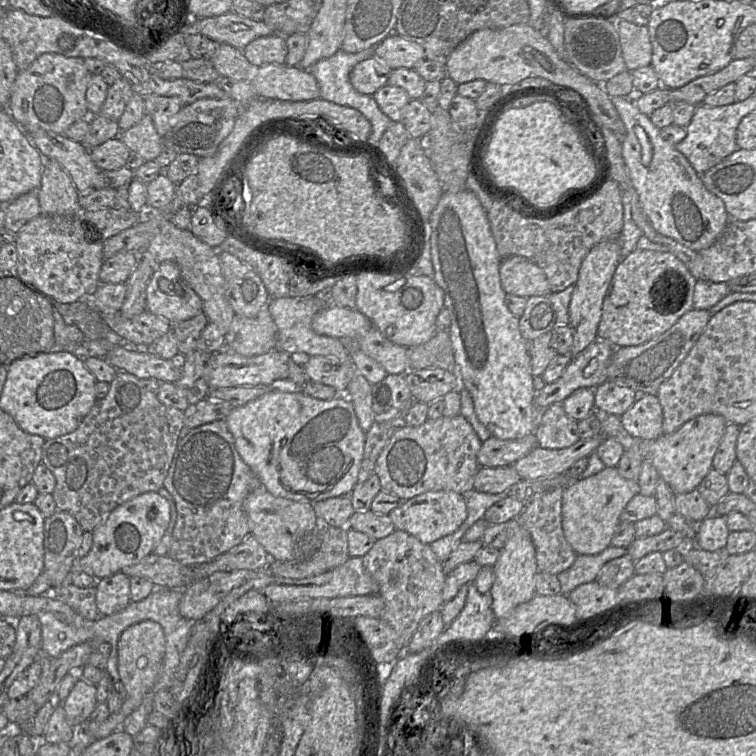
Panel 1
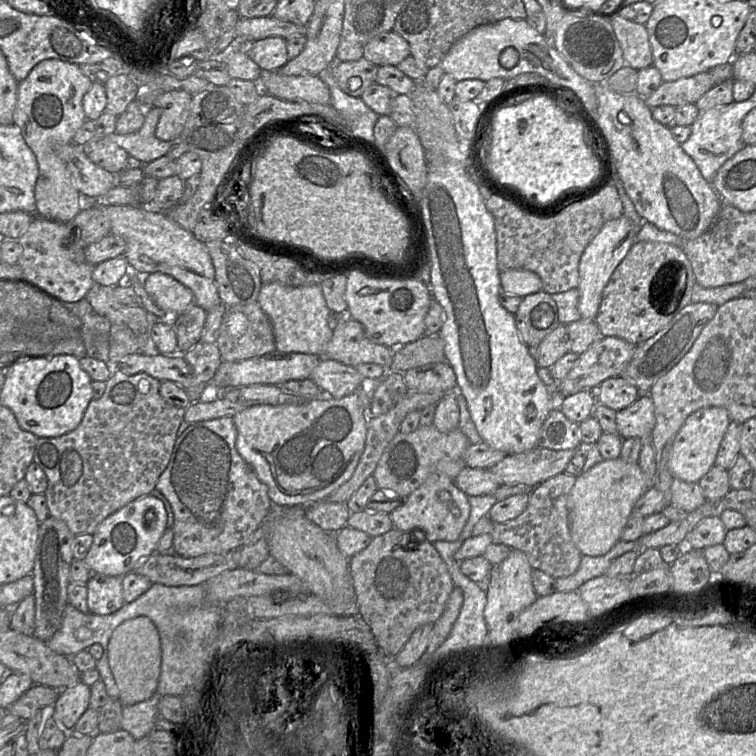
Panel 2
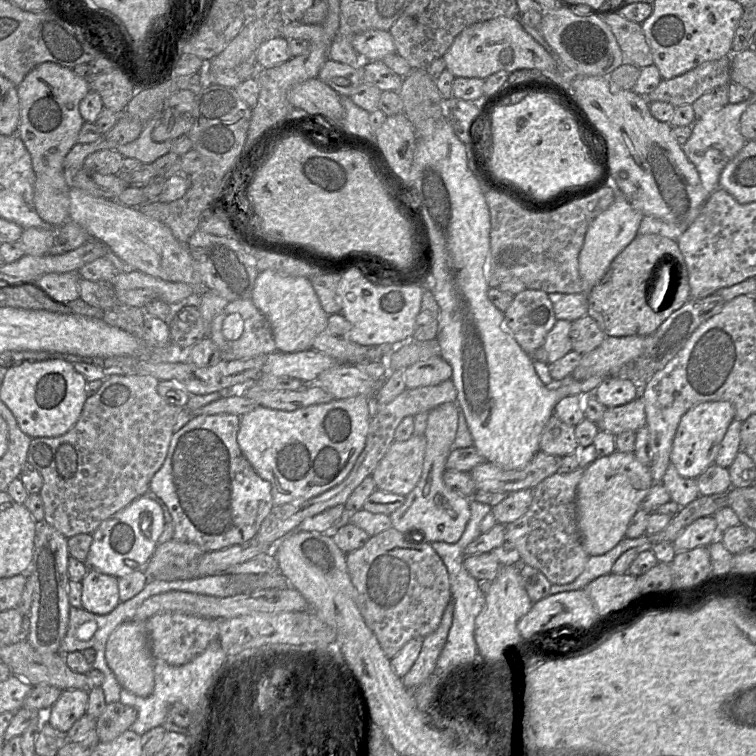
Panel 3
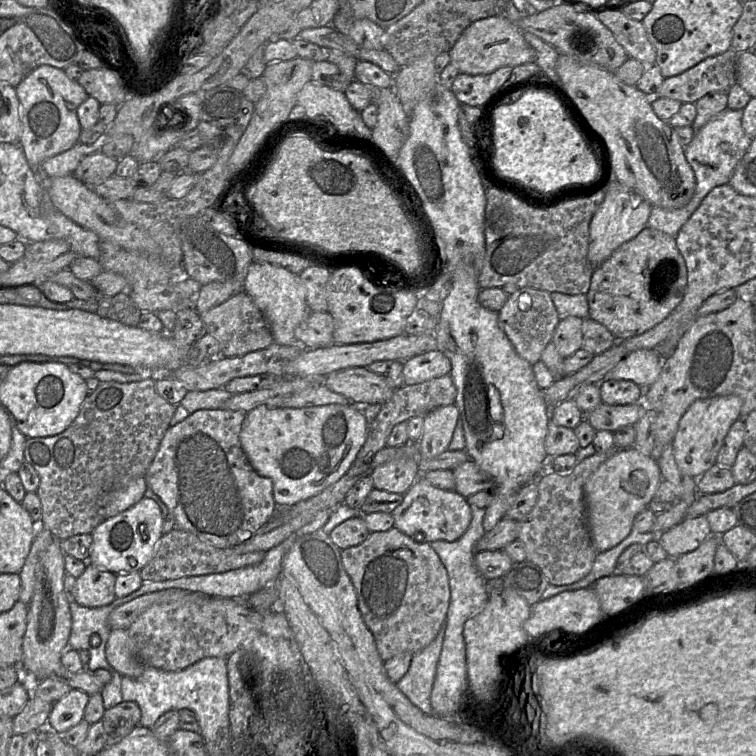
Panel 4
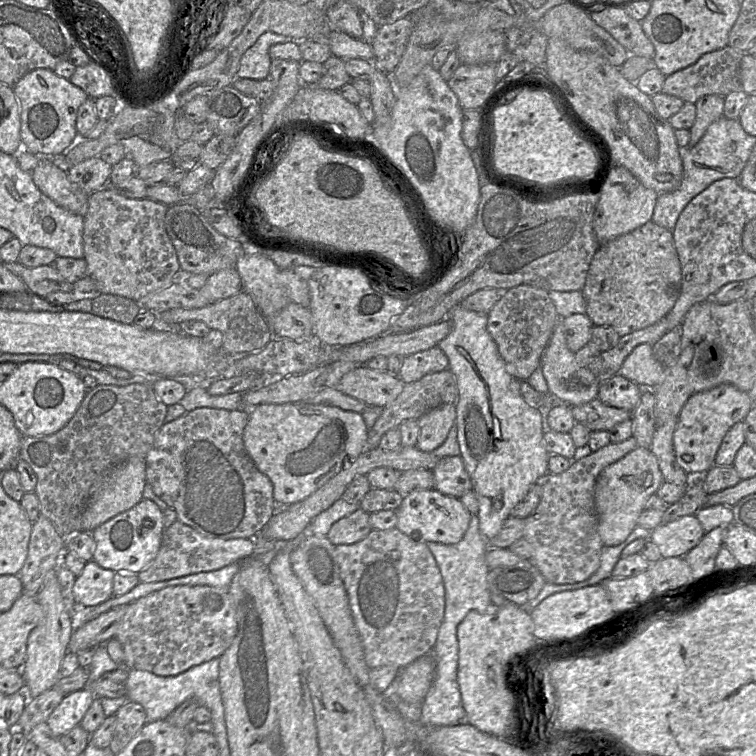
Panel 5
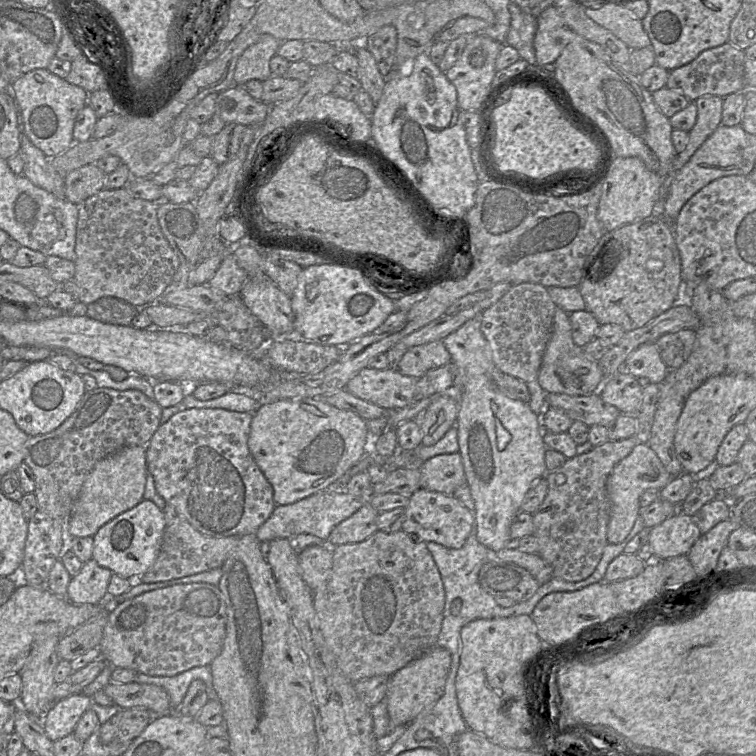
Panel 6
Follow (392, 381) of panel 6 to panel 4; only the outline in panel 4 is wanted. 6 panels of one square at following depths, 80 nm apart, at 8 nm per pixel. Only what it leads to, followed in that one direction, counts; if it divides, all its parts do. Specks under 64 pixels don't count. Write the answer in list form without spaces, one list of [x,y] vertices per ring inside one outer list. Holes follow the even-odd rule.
[[[367,367],[333,371],[326,376],[325,386],[345,396],[349,404],[361,407],[368,404],[384,404],[395,392],[395,389],[389,386],[386,375],[374,373]]]

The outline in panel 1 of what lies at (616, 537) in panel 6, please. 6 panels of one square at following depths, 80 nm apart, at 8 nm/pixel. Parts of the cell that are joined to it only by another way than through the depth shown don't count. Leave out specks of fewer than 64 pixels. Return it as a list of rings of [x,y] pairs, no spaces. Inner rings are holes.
[[[605,467],[600,472],[574,480],[562,495],[562,529],[577,555],[596,555],[611,545],[620,515],[628,502],[639,493],[636,480],[623,478],[617,467]]]

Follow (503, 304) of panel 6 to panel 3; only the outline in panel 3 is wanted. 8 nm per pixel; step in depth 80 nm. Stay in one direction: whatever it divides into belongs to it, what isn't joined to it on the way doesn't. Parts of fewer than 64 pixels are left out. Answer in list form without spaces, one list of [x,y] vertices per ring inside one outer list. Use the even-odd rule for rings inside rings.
[[[525,289],[515,295],[503,314],[509,333],[528,355],[543,346],[557,321],[548,294],[534,289]]]

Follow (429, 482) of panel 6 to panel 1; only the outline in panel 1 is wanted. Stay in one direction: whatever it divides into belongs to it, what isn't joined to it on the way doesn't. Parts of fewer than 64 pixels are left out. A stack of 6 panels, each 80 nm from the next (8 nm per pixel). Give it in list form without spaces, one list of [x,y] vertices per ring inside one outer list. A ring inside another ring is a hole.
[[[601,433],[590,439],[580,439],[568,448],[545,449],[536,447],[511,466],[522,480],[534,480],[565,473],[576,461],[595,452],[604,437]]]

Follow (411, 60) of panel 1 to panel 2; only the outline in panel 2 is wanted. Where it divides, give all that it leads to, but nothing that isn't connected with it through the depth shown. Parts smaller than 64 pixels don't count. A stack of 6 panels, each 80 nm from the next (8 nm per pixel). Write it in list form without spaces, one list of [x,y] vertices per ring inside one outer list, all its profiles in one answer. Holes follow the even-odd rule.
[[[394,31],[376,35],[365,45],[363,51],[363,57],[378,66],[397,66],[409,55],[409,43]]]

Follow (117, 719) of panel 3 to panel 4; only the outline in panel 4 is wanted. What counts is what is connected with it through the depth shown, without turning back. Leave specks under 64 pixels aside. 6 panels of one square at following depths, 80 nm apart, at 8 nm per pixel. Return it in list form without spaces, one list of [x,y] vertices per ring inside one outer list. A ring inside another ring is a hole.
[[[121,702],[105,710],[101,719],[106,734],[106,746],[113,746],[128,736],[141,719],[141,709],[135,702]]]

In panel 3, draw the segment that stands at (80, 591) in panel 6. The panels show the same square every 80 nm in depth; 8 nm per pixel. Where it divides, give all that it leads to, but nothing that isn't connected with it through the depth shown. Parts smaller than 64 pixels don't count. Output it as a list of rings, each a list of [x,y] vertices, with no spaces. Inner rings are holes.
[[[89,569],[81,583],[81,601],[85,610],[94,614],[108,614],[120,603],[117,577]]]

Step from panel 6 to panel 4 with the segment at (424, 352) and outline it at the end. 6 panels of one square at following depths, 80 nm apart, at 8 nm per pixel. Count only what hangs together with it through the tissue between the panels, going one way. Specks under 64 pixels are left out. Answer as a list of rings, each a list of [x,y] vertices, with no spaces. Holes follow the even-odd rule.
[[[438,349],[413,356],[402,362],[404,385],[419,384],[447,375],[451,371],[450,360]]]

